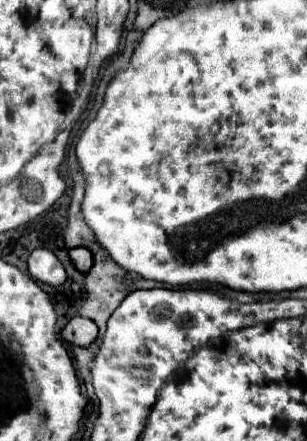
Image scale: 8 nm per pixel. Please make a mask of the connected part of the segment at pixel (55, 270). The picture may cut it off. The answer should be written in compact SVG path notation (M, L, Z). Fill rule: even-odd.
M36 248L30 254L28 270L30 270L32 278L36 278L38 282L44 282L44 284L50 284L50 286L60 286L66 280L62 262L56 258L54 252L50 252L46 248Z

